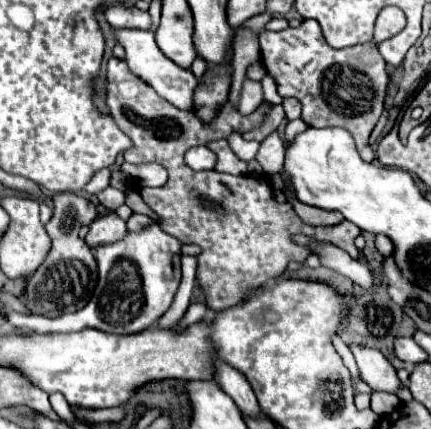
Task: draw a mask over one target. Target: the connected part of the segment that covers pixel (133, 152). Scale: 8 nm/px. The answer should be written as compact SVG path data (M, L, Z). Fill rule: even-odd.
M112 57L110 59L110 65L108 65L108 99L106 99L106 105L108 105L108 111L112 113L112 117L116 119L118 127L134 141L134 149L130 149L128 153L124 153L124 161L128 163L134 163L134 165L140 165L140 163L160 163L166 171L168 171L168 181L166 185L162 187L140 187L138 193L140 197L144 199L144 203L160 217L158 225L160 229L164 229L164 233L176 237L178 241L182 243L188 243L188 245L198 245L202 249L200 255L196 255L198 259L198 269L196 269L196 279L206 295L206 305L214 311L220 311L220 309L226 309L226 307L232 307L236 303L242 301L242 295L244 291L252 289L252 287L260 287L264 285L266 281L278 277L286 265L290 261L298 261L298 263L304 263L310 255L310 249L308 247L300 247L292 241L294 235L306 235L306 237L312 237L316 241L324 241L324 243L332 243L340 249L344 249L352 259L360 259L362 253L356 249L354 245L354 237L360 233L360 229L356 225L352 225L350 221L342 221L338 225L332 225L332 227L310 227L310 225L304 225L300 221L300 217L296 217L296 211L292 207L292 203L278 203L274 197L272 197L272 185L268 183L268 179L264 175L222 175L218 171L194 171L186 165L184 161L184 153L194 147L194 145L208 145L210 141L214 139L224 139L224 137L230 137L230 133L246 133L250 129L256 129L268 109L272 109L272 103L268 101L262 101L262 105L252 111L250 115L242 115L240 111L236 111L232 107L232 103L224 103L218 113L214 115L212 121L208 121L208 125L198 117L196 109L192 111L182 111L182 109L176 109L170 101L166 101L164 97L156 95L156 91L140 81L140 77L136 77L124 59L116 59ZM222 183L232 191L232 193L222 193Z

